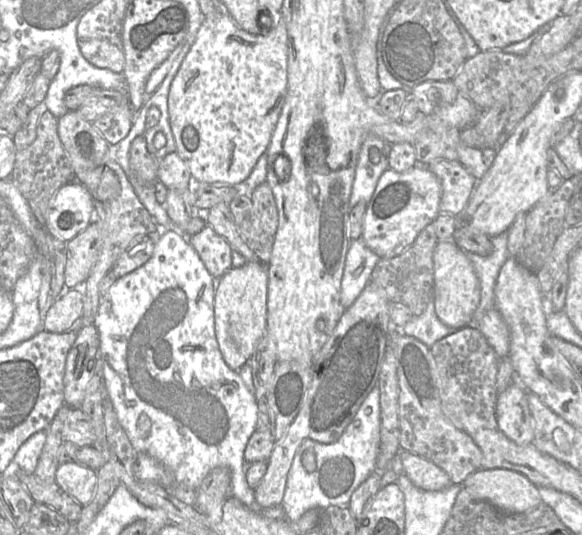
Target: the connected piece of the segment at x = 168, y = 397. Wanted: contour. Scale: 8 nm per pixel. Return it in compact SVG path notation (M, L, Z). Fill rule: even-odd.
M178 56L176 58L166 77L162 81L161 85L155 90L155 92L152 95L150 95L150 97L148 97L148 101L146 101L141 106L141 108L134 113L133 125L128 135L114 147L111 147L109 145L110 158L117 162L123 168L130 182L132 183L140 201L149 211L155 222L158 224L159 228L162 228L164 230L161 230L160 233L155 237L155 246L151 258L144 265L137 268L133 272L117 279L116 282L106 292L106 294L102 295L93 324L98 330L100 339L100 357L103 363L103 375L106 389L108 391L113 407L117 414L119 423L123 427L135 451L137 453L146 453L149 456L153 457L159 464L163 466L166 472L171 476L173 487L167 488L169 489L171 494L175 496L177 499L183 501L184 503L194 506L197 490L200 487L204 478L207 476L207 474L215 467L225 466L229 468L231 472L231 484L229 495L238 499L250 510L260 513L261 508L258 506L258 503L256 502L254 490L249 487L245 478L246 463L244 461L245 447L251 435L256 431L258 413L257 400L254 394L247 389L242 379L240 378L238 372L231 370L226 365L219 350L218 342L215 335L214 322L214 280L216 281L216 279L210 275L202 260L200 259L198 253L190 244L188 238L179 231L175 231L170 227L171 222L165 210L165 206L159 204L156 200L155 185L141 183L136 174L131 169L129 163L129 152L131 144L133 140L139 136L144 136L148 152L155 155L158 159L163 159L168 154L167 150L164 147L159 150L157 150L154 147L153 139L158 132L162 132L166 136L166 143L168 143L169 150L171 152L176 151L176 143L169 122L168 94L170 90L170 85L176 73L178 72L179 67L183 62L184 58L185 56ZM152 107L156 107L159 109L160 119L156 126L150 129L146 129L147 114L150 108Z

